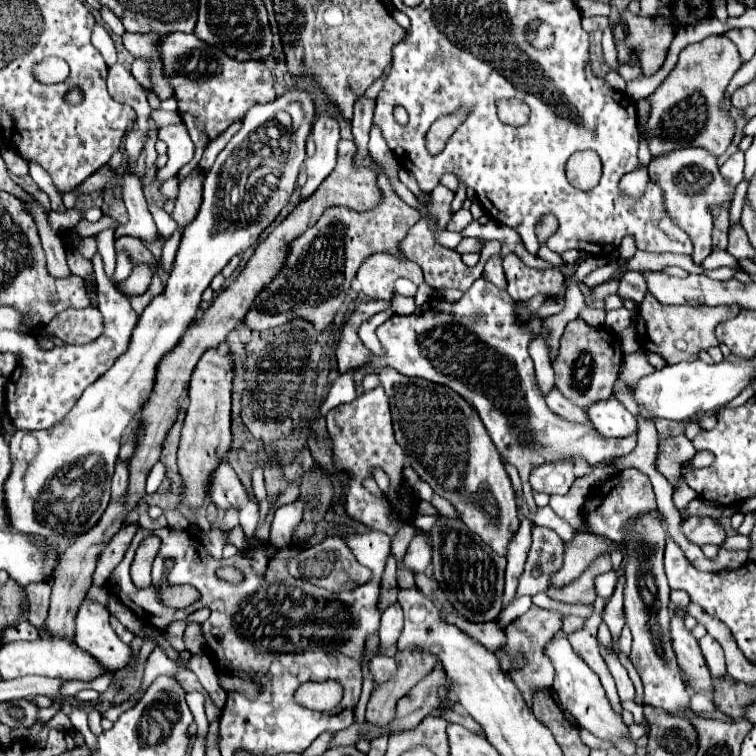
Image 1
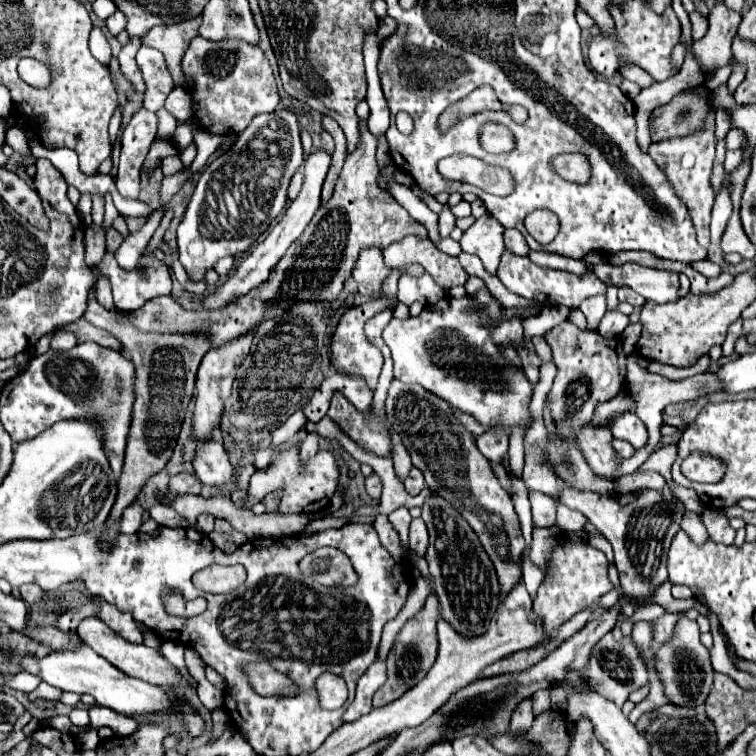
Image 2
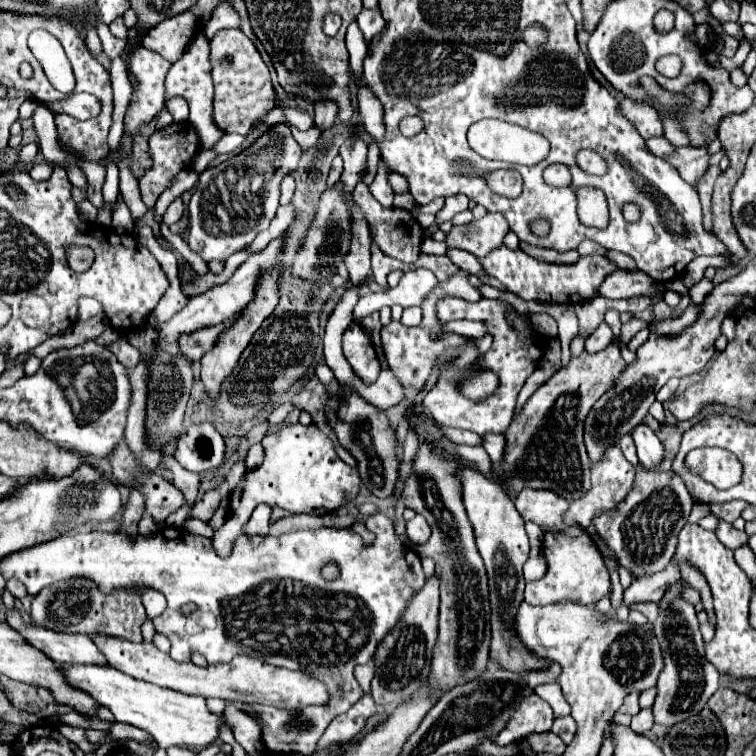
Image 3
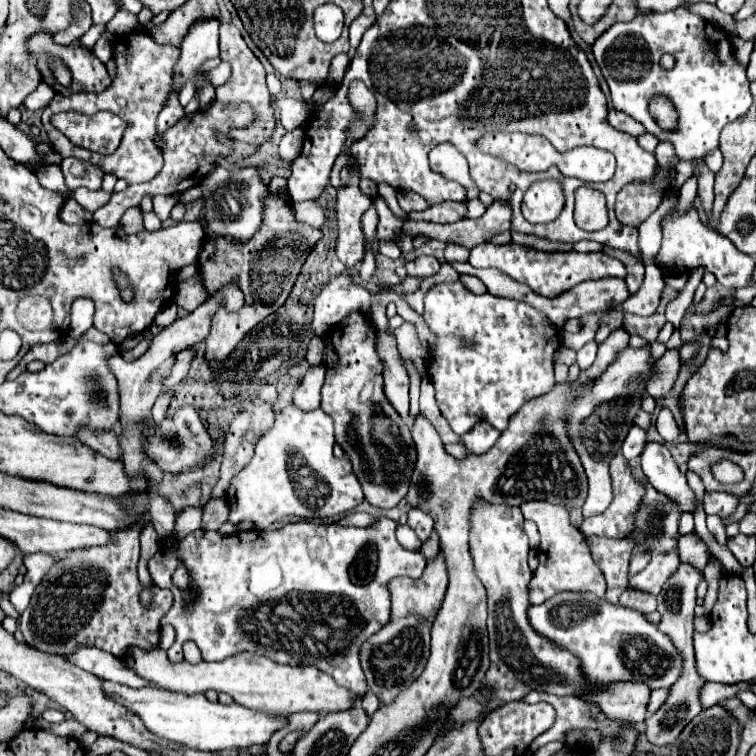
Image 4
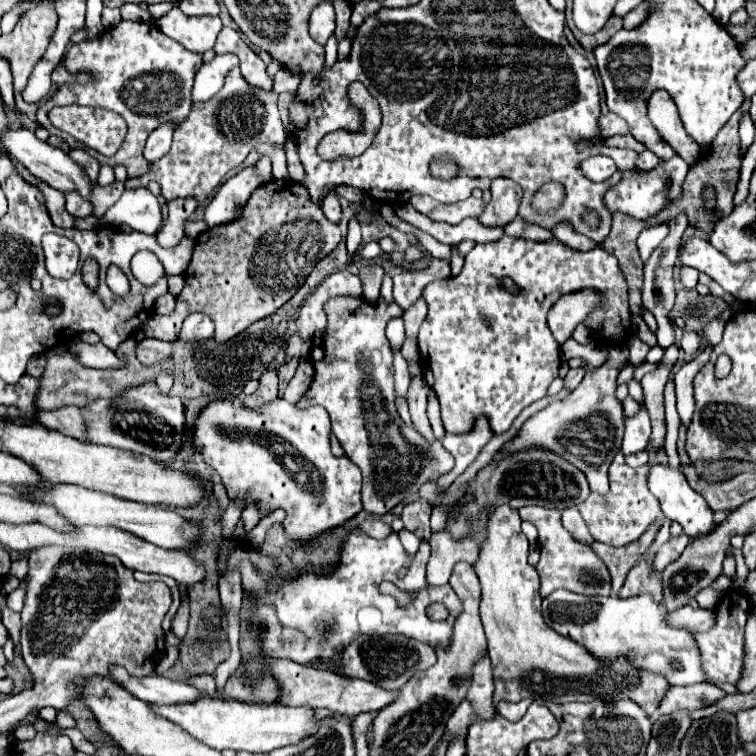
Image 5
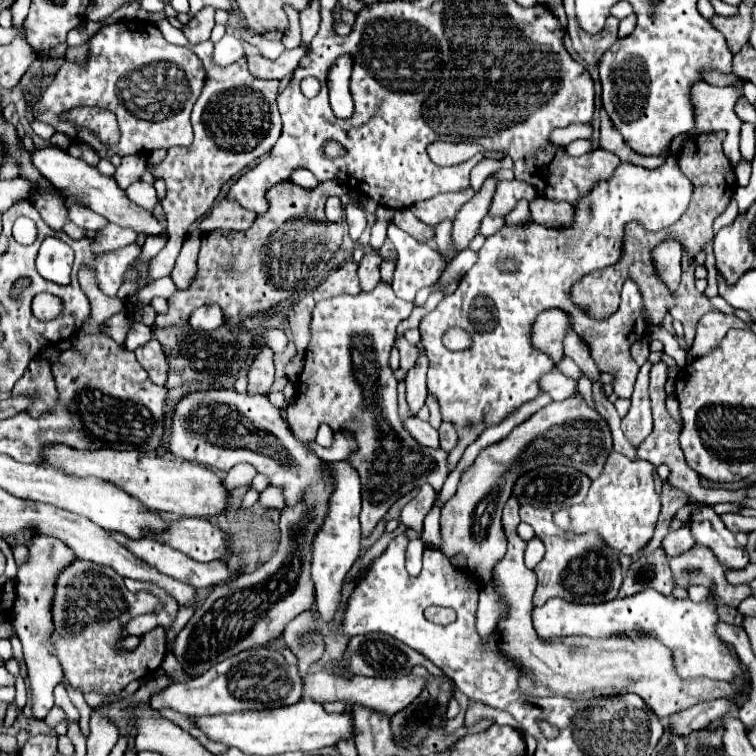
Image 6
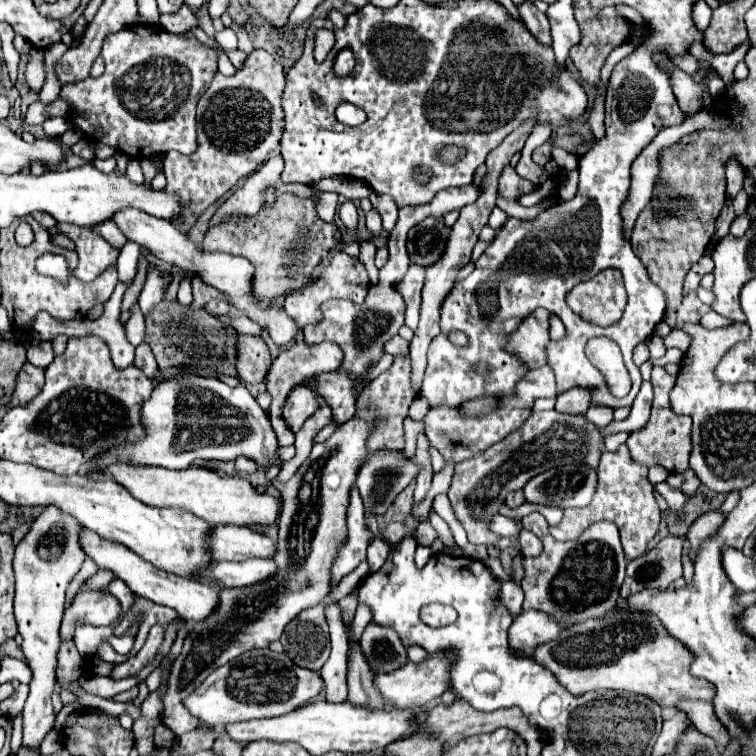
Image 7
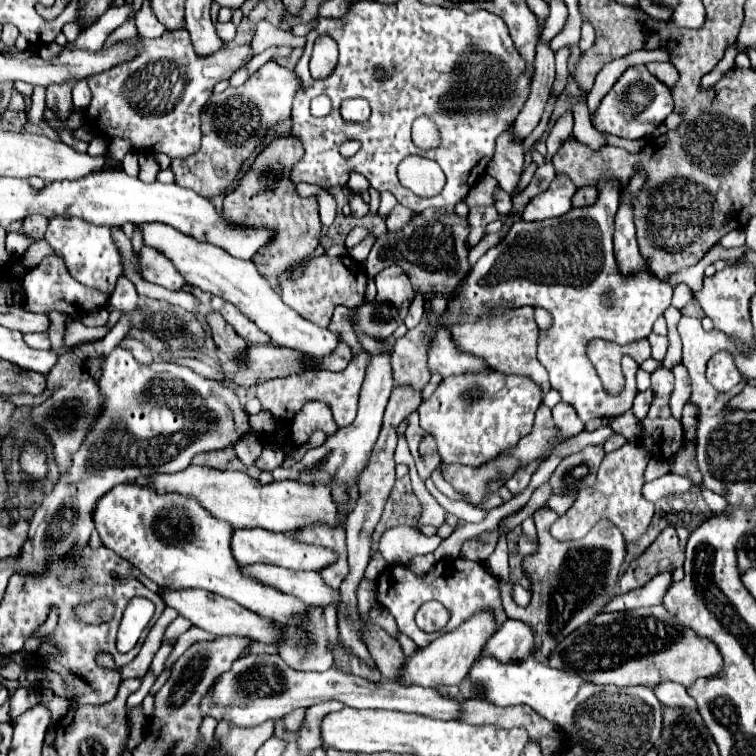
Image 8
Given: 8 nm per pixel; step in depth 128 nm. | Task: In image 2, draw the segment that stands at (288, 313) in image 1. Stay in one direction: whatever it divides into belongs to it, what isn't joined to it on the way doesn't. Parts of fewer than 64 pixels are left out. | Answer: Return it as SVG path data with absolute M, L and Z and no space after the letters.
M360 122L358 150L346 158L328 204L316 210L314 220L308 224L302 236L292 242L292 248L288 248L288 252L276 264L268 280L236 300L236 304L230 304L222 310L184 310L172 296L158 296L150 300L150 304L144 304L144 308L132 312L130 322L164 324L164 332L170 334L206 334L212 346L222 346L224 342L256 328L264 318L274 318L300 300L338 298L344 280L350 276L358 260L360 250L368 246L384 250L386 246L400 242L406 236L428 238L426 228L412 220L410 214L386 190L378 186L378 164L374 154L376 138L366 128L366 124Z

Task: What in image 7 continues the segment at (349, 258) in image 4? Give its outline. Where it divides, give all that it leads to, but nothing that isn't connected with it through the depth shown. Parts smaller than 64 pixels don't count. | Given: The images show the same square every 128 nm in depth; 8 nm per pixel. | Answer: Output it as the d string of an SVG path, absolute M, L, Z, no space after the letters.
M346 200L346 202L340 206L338 216L340 216L340 220L344 222L344 226L346 226L348 230L354 230L354 228L358 226L358 210L356 210L356 206L354 206L350 200Z

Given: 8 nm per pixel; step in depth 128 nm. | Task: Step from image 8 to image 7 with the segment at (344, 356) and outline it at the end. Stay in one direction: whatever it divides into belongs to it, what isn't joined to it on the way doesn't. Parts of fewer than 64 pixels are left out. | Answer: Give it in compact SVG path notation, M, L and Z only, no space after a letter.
M296 342L292 348L282 350L272 360L272 366L270 366L264 382L266 382L266 392L272 396L270 416L272 416L272 428L274 428L276 438L278 438L278 446L290 446L290 444L294 444L294 434L290 432L290 428L282 420L282 406L284 406L284 400L286 400L286 394L290 392L290 388L296 386L300 380L312 376L312 374L326 372L326 370L338 370L340 364L342 364L342 358L344 358L344 354L340 352L340 346L336 342L320 342L320 344Z

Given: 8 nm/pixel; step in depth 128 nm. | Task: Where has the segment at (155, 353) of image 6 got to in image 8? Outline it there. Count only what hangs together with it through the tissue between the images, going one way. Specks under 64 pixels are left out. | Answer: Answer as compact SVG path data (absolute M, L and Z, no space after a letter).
M124 338L122 340L122 344L118 344L120 348L126 348L126 350L130 350L132 354L134 354L134 358L140 362L140 364L152 364L152 360L154 360L154 356L152 356L152 352L140 342L140 340L134 340L134 338Z

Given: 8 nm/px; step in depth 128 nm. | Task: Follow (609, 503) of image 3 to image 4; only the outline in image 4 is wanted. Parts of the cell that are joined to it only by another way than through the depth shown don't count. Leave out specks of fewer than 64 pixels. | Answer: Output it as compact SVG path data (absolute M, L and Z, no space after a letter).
M616 454L610 464L614 500L604 514L584 518L580 532L584 536L608 536L608 538L628 538L634 532L636 512L640 510L640 500L644 498L644 484L638 482L628 462L622 454Z

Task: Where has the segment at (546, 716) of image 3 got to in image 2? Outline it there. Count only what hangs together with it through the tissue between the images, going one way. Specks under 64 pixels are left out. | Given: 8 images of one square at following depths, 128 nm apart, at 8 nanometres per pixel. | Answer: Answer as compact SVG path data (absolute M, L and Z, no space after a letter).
M540 690L532 694L532 710L534 716L540 716L542 712L548 712L550 708L550 698L548 698L548 690Z

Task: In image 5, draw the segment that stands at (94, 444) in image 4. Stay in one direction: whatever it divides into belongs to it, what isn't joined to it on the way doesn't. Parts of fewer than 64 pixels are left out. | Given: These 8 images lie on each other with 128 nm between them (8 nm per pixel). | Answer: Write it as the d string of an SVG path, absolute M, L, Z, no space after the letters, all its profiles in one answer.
M62 406L50 412L40 412L40 416L36 416L36 422L76 440L84 440L86 436L86 426L82 422L78 406Z

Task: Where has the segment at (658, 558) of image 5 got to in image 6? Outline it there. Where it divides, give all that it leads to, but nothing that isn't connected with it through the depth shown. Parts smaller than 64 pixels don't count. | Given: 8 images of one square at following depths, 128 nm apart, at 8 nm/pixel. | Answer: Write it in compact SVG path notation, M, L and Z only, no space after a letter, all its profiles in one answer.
M682 526L682 528L676 530L676 532L670 532L670 534L664 538L664 542L662 542L668 558L678 556L678 554L684 554L684 552L690 550L694 544L696 544L696 542L692 540L692 532L690 532L688 526Z

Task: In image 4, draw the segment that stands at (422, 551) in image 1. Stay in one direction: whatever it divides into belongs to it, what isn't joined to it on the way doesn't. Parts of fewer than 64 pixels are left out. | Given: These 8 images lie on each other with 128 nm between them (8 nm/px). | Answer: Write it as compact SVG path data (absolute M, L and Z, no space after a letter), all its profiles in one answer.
M410 508L410 512L408 512L408 526L418 534L418 538L424 542L428 536L430 536L430 532L434 530L434 522L432 522L432 518L426 514L426 512L420 512L420 508L416 510L416 508Z

